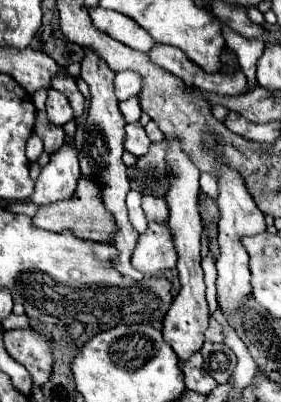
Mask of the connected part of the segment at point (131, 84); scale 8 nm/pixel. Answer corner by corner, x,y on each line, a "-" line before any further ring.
121,71
115,75
115,95
119,101
125,101
141,91
141,77
133,71

